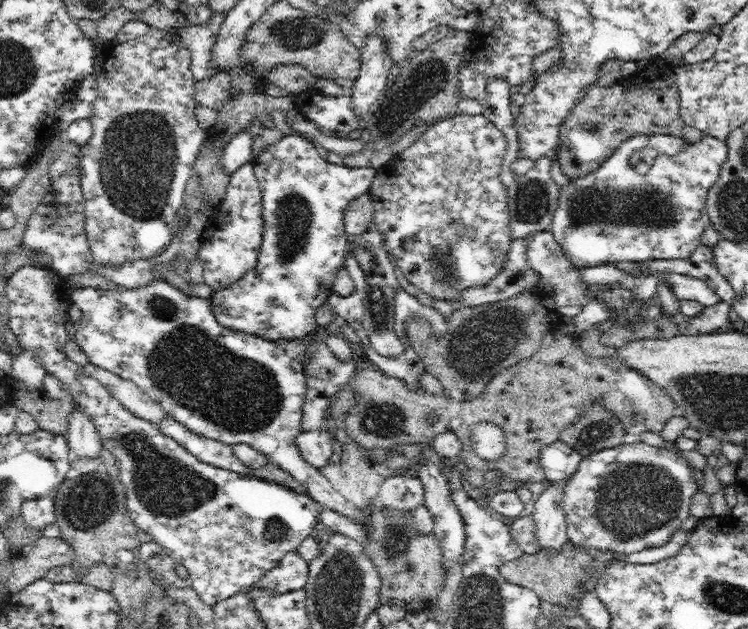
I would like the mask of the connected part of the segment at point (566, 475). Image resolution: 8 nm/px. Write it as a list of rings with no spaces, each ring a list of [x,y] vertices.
[[[559,438],[542,448],[539,461],[545,472],[546,482],[562,482],[569,479],[580,466],[583,456]]]

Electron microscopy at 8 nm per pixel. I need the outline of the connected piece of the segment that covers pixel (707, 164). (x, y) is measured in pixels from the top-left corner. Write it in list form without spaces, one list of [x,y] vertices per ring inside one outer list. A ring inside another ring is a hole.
[[[638,134],[628,138],[600,169],[560,186],[559,206],[552,218],[550,231],[572,267],[580,270],[607,263],[640,264],[652,260],[688,259],[701,243],[702,233],[710,226],[706,200],[727,159],[725,142],[709,135],[695,144],[670,134]]]

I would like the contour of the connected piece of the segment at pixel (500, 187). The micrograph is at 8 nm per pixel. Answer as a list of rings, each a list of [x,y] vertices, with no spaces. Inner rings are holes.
[[[456,114],[452,118],[441,119],[430,125],[428,130],[418,136],[418,140],[404,149],[402,154],[394,155],[393,159],[385,167],[378,170],[371,184],[370,199],[374,204],[373,222],[385,240],[385,247],[394,265],[400,267],[404,277],[415,288],[425,292],[431,297],[439,300],[461,300],[461,292],[467,288],[482,286],[496,278],[504,264],[510,250],[510,215],[508,211],[508,186],[501,181],[501,168],[508,150],[508,141],[504,132],[500,131],[493,122],[490,122],[483,114],[471,116],[468,114]]]

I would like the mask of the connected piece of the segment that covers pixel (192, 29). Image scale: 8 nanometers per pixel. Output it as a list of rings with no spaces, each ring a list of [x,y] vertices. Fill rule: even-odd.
[[[213,12],[208,22],[201,25],[184,25],[179,32],[182,43],[191,54],[190,68],[195,82],[206,80],[220,71],[216,69],[216,65],[212,65],[212,46],[224,19],[224,13]]]

